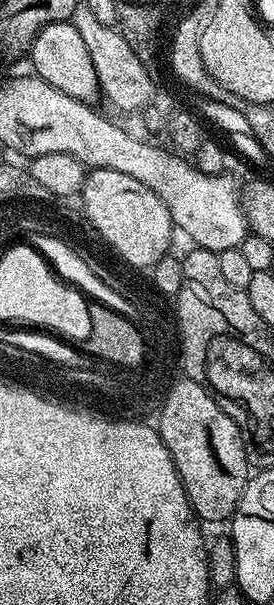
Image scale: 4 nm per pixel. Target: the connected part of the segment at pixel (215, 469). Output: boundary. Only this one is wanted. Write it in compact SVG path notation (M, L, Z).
M180 378L173 388L171 385L160 410L164 413L164 419L158 425L158 431L184 483L184 492L192 511L201 521L231 521L240 507L240 496L250 479L248 455L238 426L197 380Z

